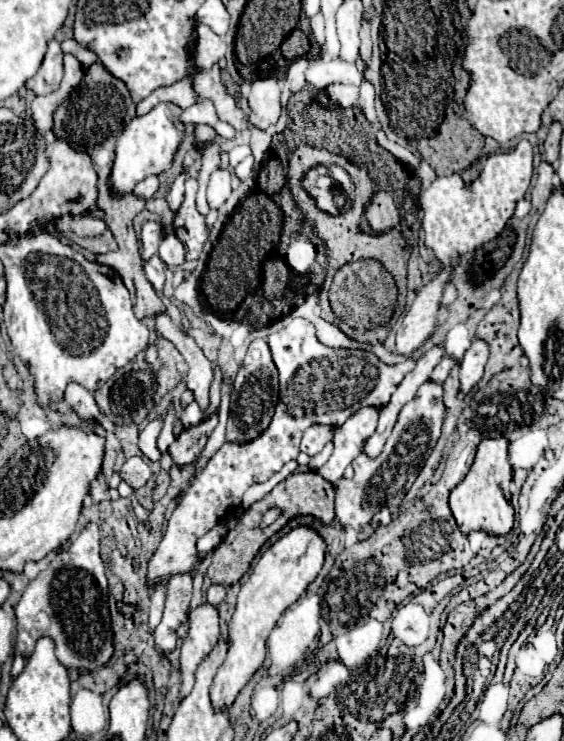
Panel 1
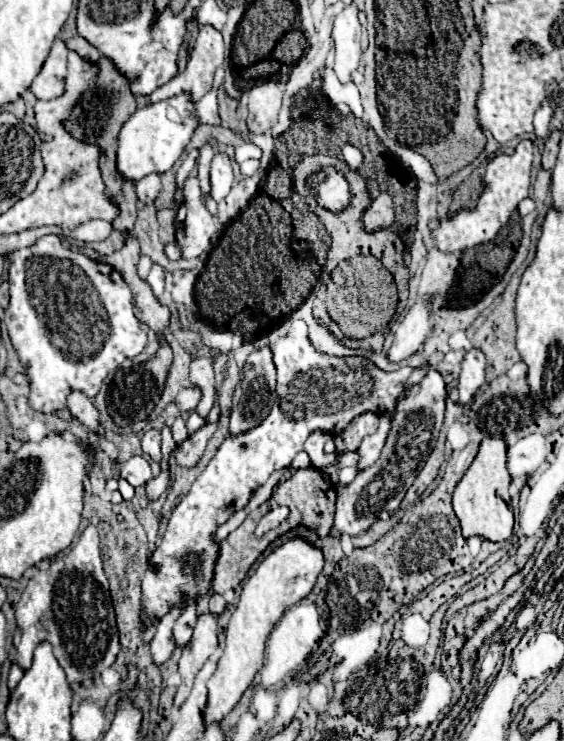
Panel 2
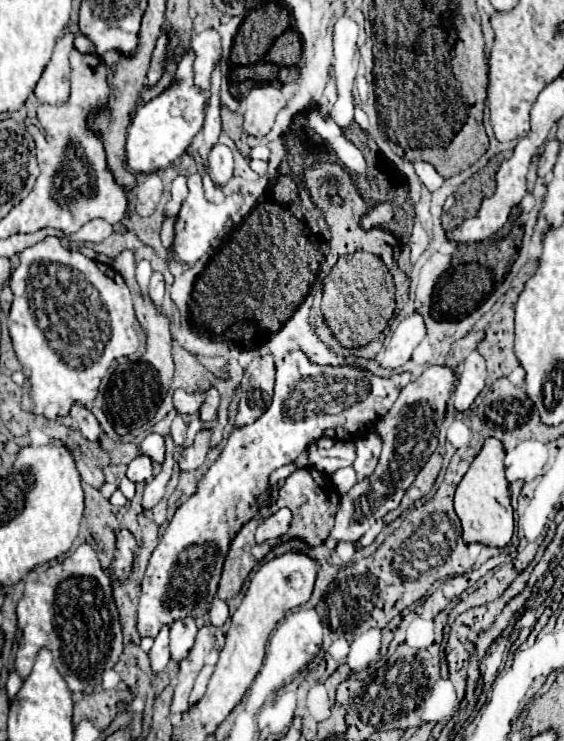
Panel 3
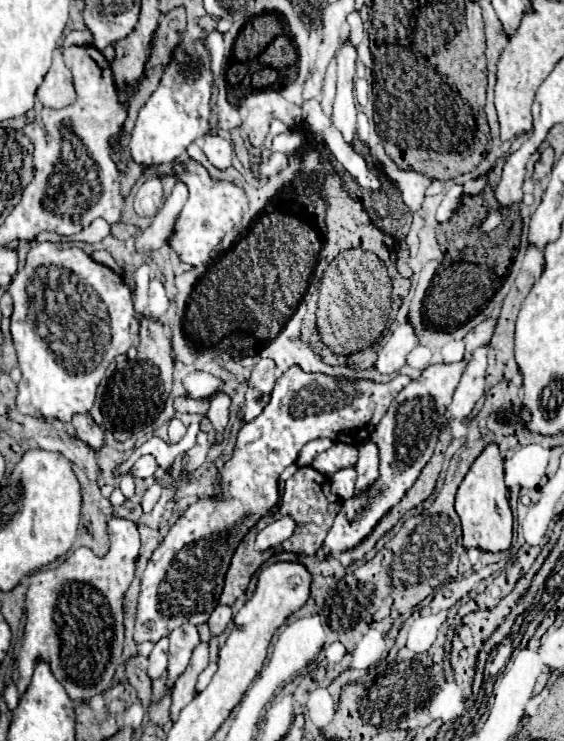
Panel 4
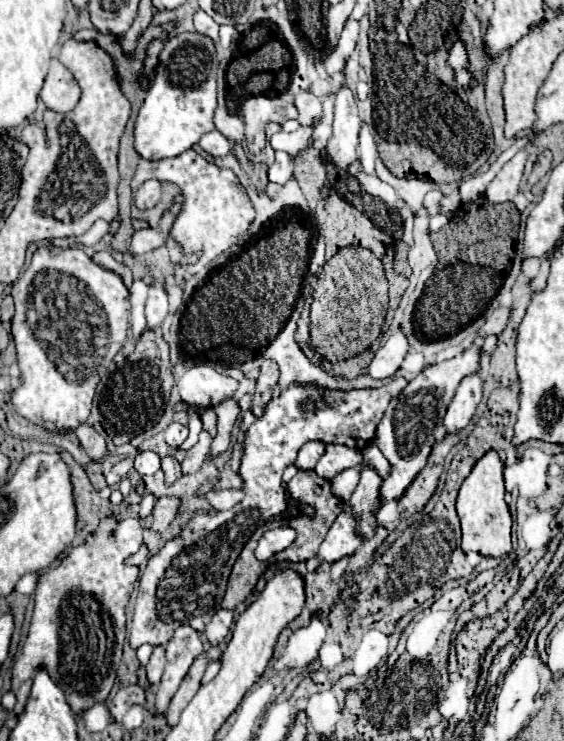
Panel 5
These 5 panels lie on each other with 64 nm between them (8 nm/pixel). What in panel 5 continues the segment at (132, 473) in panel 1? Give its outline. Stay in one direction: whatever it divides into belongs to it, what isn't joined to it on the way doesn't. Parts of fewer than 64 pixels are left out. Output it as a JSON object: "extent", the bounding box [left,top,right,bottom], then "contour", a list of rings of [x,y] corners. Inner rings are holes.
{"extent":[134,450,160,476],"contour":[[[152,450],[140,452],[136,462],[134,462],[134,468],[138,470],[140,476],[150,476],[150,474],[160,470],[160,456],[156,452],[152,452]]]}

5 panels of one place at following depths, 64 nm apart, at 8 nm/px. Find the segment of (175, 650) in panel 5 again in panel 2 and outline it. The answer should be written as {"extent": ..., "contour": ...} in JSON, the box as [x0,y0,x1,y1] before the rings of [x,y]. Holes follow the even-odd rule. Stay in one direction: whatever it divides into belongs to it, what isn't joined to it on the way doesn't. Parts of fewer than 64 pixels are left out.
{"extent":[174,604,196,646],"contour":[[[190,604],[182,616],[176,620],[174,624],[174,640],[176,640],[176,646],[184,646],[190,636],[192,636],[192,628],[194,628],[194,620],[196,620],[196,606]]]}

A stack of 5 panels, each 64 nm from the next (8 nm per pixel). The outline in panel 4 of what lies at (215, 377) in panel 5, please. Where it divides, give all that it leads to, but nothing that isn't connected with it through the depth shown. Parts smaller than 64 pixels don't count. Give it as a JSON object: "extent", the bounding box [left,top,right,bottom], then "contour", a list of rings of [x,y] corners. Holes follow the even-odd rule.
{"extent":[184,372,220,398],"contour":[[[192,372],[190,376],[184,378],[186,394],[192,398],[210,398],[212,394],[216,394],[218,386],[220,386],[220,380],[216,380],[206,372]]]}

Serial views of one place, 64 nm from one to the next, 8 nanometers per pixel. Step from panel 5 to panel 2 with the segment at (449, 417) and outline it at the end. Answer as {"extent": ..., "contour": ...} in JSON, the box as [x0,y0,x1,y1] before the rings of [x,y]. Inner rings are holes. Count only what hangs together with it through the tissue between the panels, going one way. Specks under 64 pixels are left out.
{"extent":[458,348,486,404],"contour":[[[472,348],[466,352],[464,362],[462,362],[462,372],[460,372],[460,382],[458,382],[458,402],[468,404],[472,402],[476,390],[484,384],[484,366],[486,366],[486,356],[478,350]]]}

